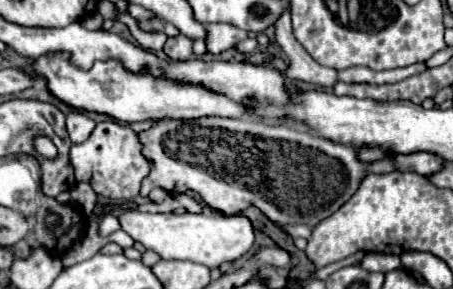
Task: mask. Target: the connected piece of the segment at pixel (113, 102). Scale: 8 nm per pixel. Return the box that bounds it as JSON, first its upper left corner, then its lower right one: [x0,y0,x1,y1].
[23,54,247,124]

